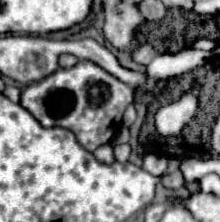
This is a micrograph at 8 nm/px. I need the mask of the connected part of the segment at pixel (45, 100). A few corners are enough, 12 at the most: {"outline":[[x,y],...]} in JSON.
{"outline":[[87,60],[23,88],[43,128],[109,144],[133,90]]}

